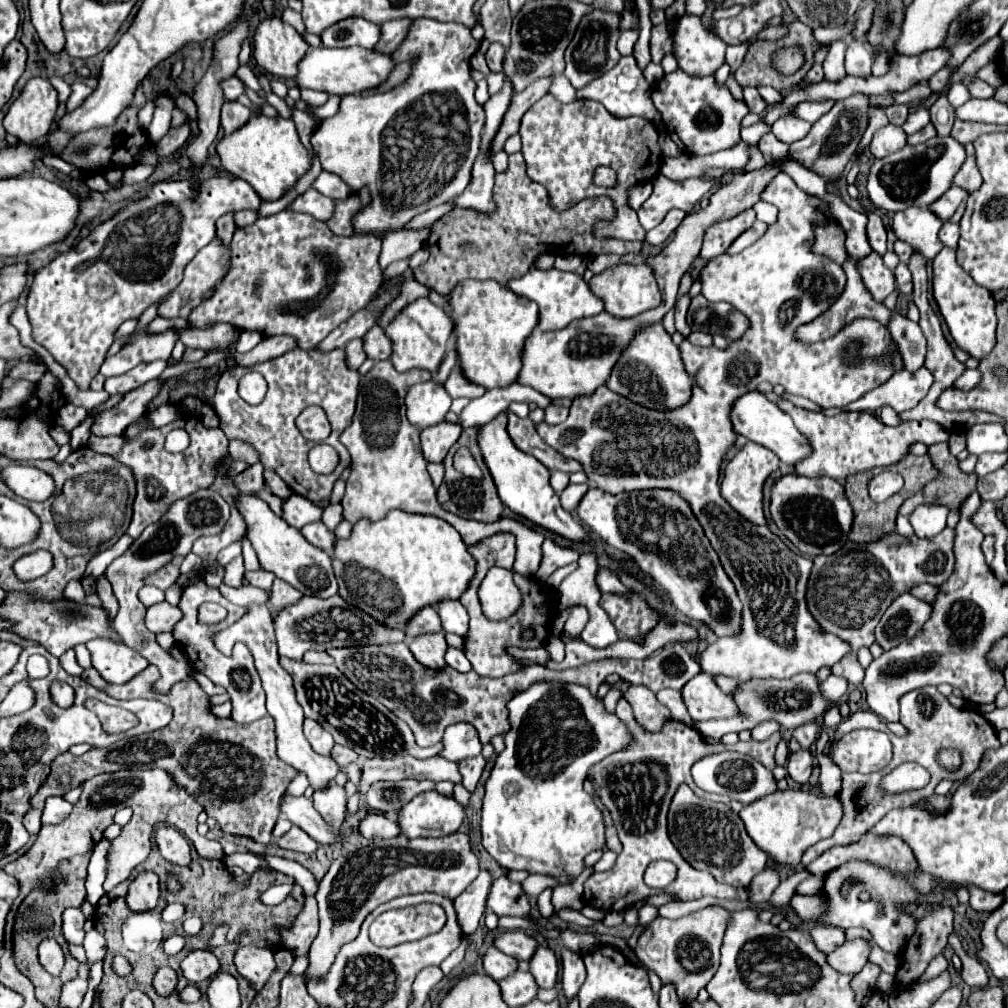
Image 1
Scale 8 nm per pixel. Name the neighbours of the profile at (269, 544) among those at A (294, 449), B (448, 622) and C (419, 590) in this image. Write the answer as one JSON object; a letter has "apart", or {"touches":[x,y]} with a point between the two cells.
{"A":"apart","B":"apart","C":{"touches":[333,572]}}

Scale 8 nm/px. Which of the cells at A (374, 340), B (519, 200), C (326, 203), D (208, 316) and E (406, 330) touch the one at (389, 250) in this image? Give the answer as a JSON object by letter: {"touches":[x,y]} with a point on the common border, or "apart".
{"A":"apart","B":{"touches":[429,236]},"C":"apart","D":{"touches":[380,254]},"E":"apart"}

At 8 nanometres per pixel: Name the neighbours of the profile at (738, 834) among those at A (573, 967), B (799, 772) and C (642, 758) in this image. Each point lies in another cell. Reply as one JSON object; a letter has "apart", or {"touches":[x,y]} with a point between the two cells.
{"A":"apart","B":"apart","C":{"touches":[676,847]}}

